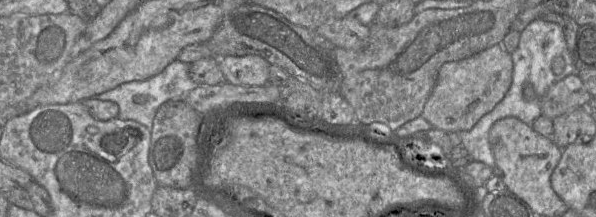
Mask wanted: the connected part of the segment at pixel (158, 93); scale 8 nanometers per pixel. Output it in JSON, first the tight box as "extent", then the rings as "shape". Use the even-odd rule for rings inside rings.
{"extent":[92,59,198,131],"shape":[[[176,59],[168,64],[162,72],[145,81],[123,83],[114,89],[92,97],[92,99],[115,102],[119,107],[117,116],[119,119],[137,121],[151,131],[156,112],[164,102],[184,100],[187,94],[198,86],[189,76],[189,65]]]}

